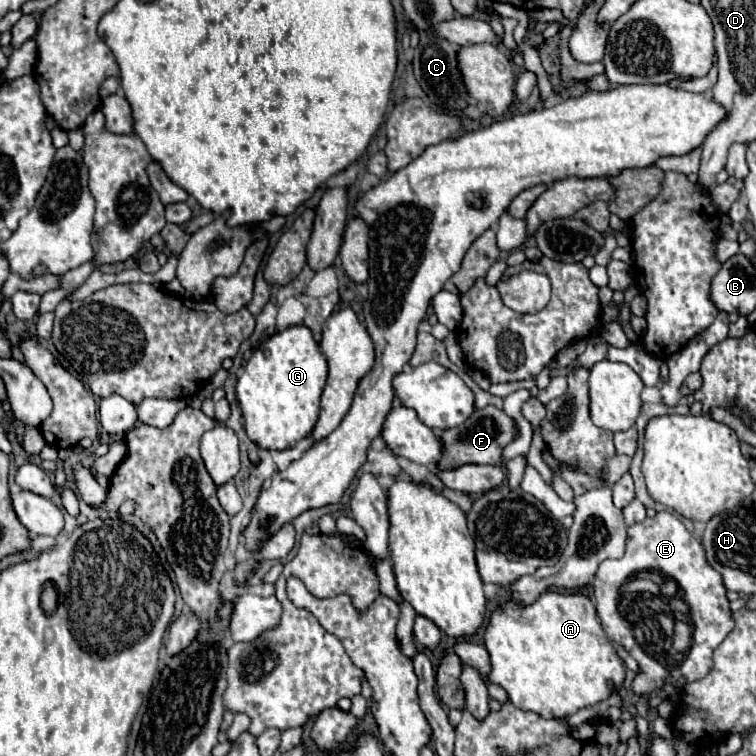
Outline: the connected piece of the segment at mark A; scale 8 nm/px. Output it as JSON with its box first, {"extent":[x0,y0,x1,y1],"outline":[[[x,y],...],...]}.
{"extent":[486,593,626,719],"outline":[[[542,593],[532,605],[518,607],[516,603],[508,601],[492,613],[490,625],[486,627],[486,649],[490,653],[490,681],[498,683],[506,689],[510,703],[522,711],[538,713],[544,719],[556,719],[572,715],[584,707],[592,707],[612,693],[616,693],[624,685],[626,665],[616,653],[616,647],[602,631],[602,625],[596,617],[596,607],[590,597],[574,593],[574,595],[560,595],[560,593]]]}

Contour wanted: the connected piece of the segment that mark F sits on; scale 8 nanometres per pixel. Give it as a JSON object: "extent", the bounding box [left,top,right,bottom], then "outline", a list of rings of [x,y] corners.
{"extent":[436,407,514,469],"outline":[[[484,407],[484,409],[476,409],[460,427],[436,431],[436,435],[442,443],[442,459],[438,463],[440,469],[458,469],[468,463],[504,465],[500,453],[514,439],[514,423],[502,409]]]}

